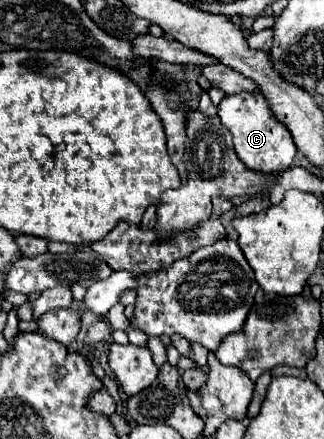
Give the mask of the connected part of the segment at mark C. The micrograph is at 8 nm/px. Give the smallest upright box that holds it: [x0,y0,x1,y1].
[218,93,296,175]

